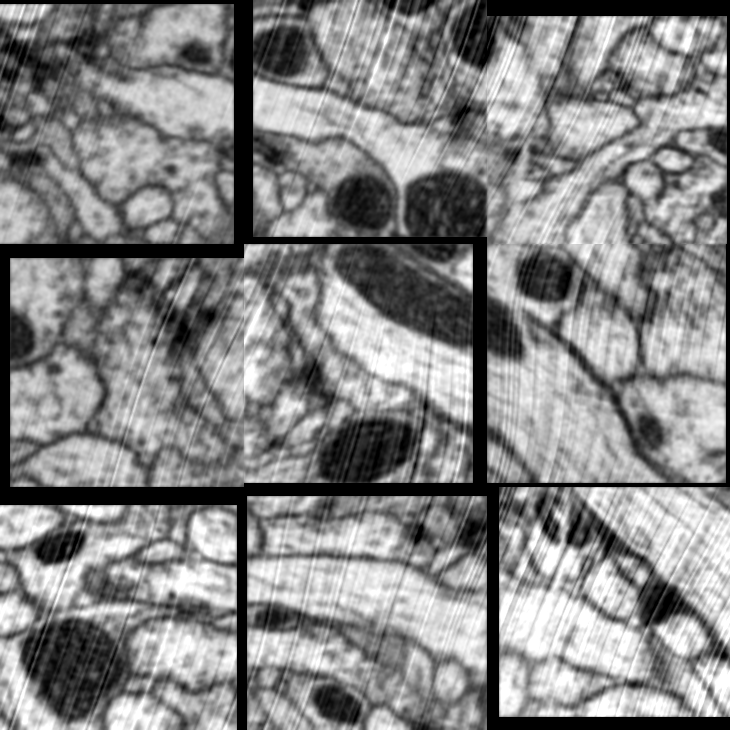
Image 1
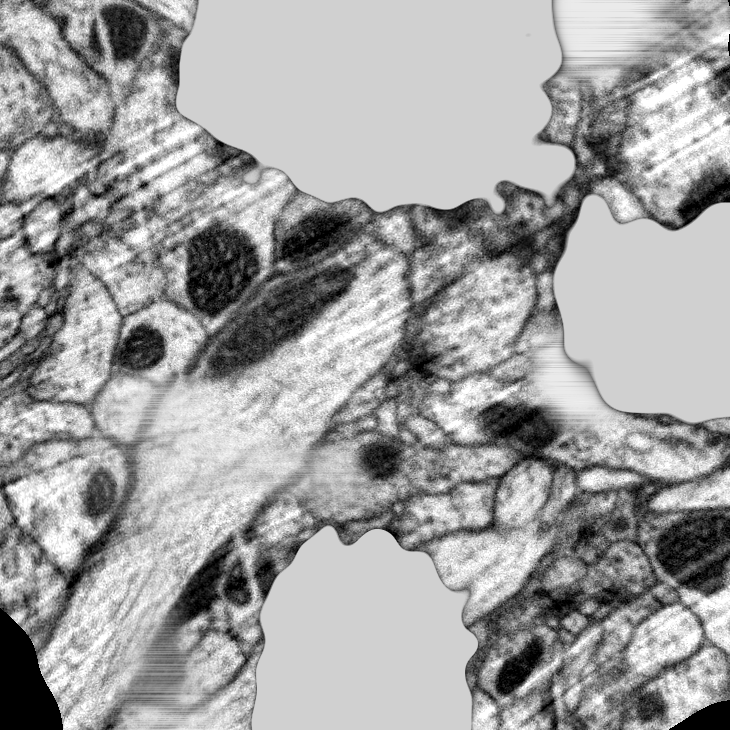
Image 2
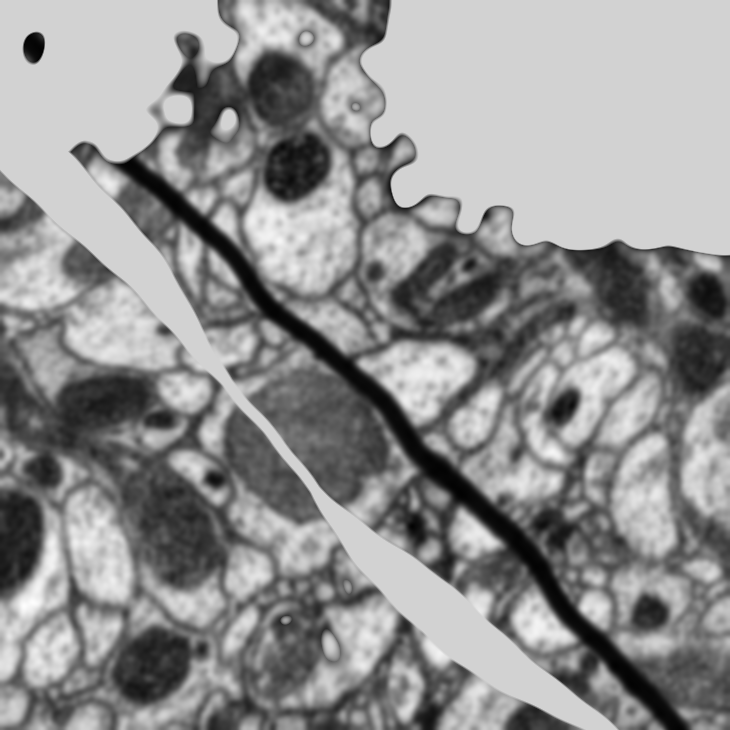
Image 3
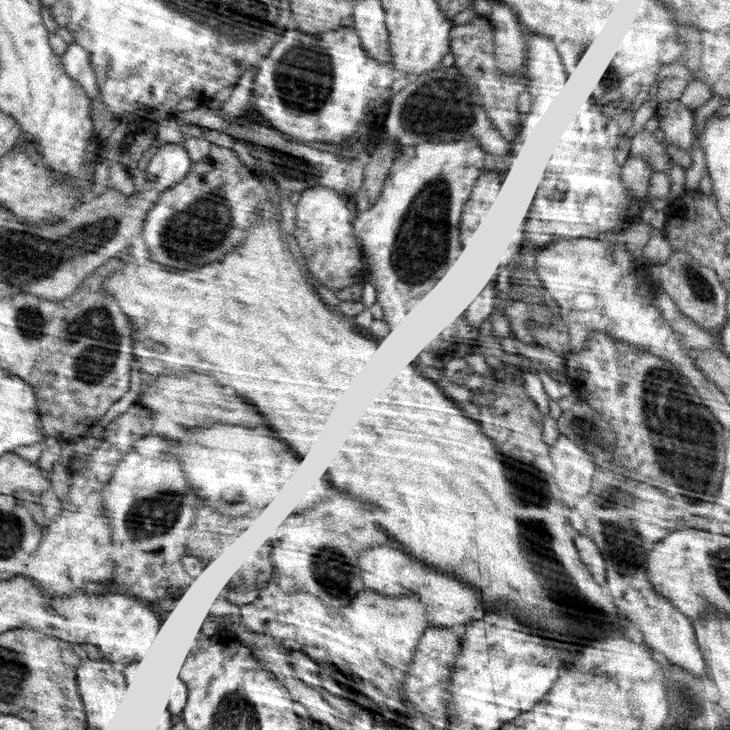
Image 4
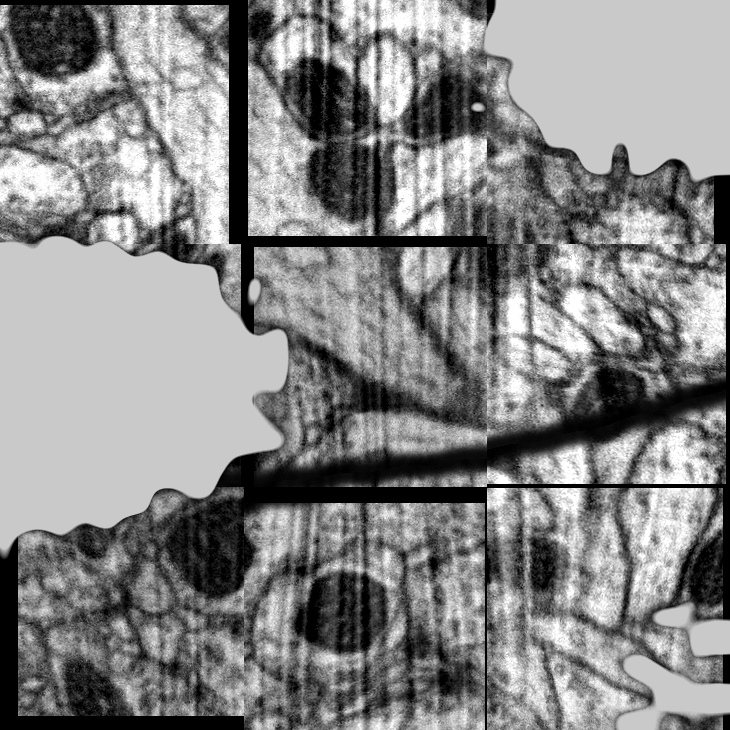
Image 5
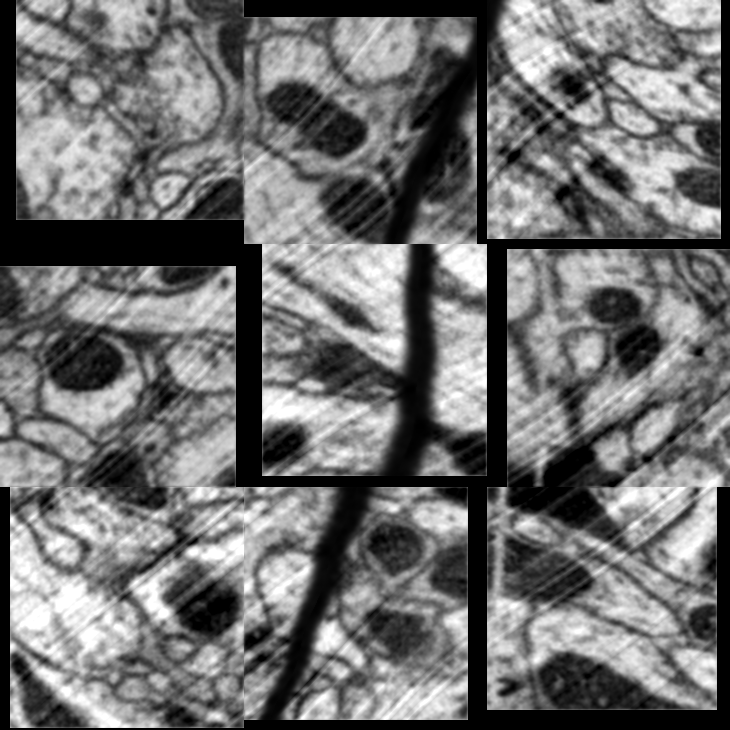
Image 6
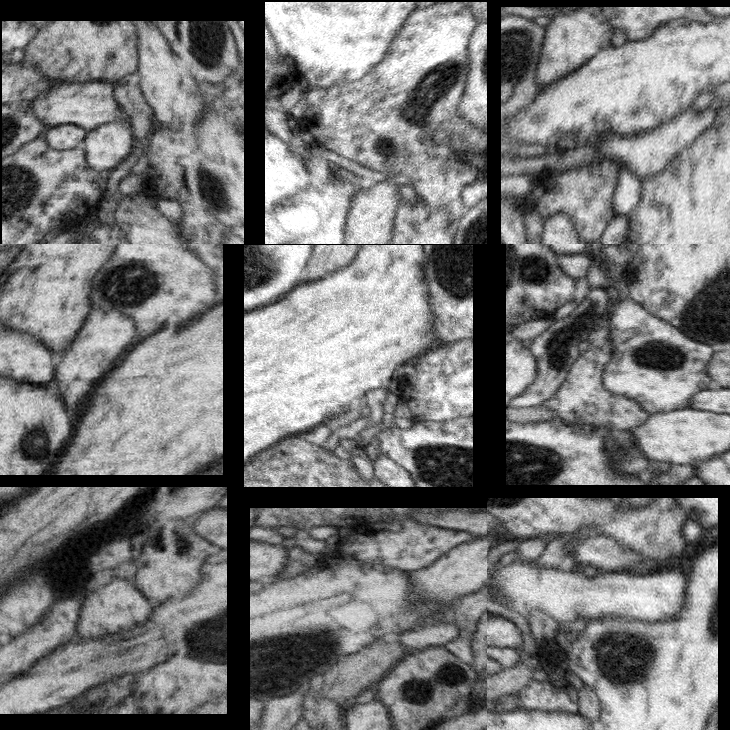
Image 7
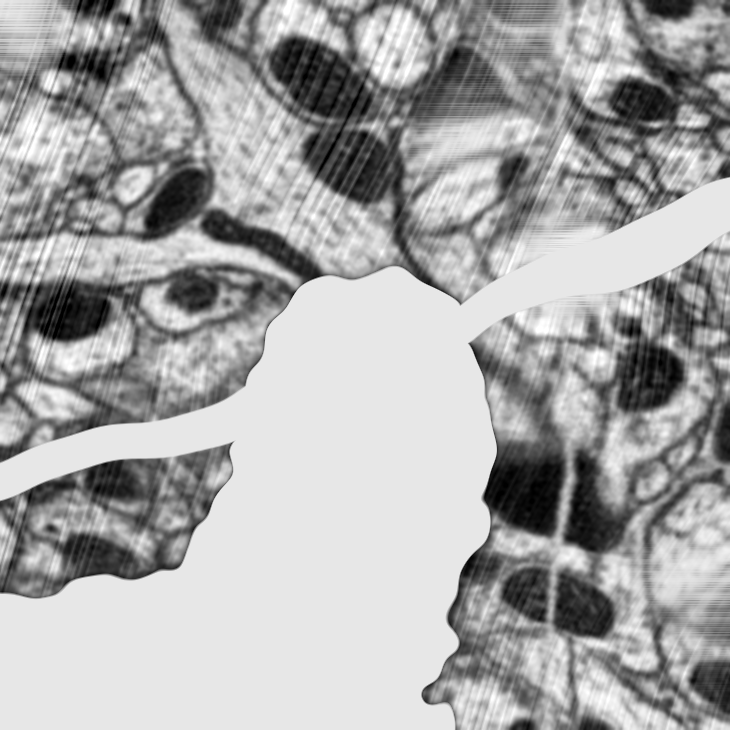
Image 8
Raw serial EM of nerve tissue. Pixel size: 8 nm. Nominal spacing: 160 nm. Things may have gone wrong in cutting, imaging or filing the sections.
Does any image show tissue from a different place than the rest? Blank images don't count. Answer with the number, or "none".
3

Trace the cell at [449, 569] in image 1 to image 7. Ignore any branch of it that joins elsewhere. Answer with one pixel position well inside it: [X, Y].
[259, 561]

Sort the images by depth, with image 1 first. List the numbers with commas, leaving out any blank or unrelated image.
1, 2, 7, 4, 6, 8, 5

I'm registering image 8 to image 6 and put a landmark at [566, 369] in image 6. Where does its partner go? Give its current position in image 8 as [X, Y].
[591, 387]

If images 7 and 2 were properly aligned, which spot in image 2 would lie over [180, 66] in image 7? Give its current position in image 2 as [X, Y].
[108, 77]

